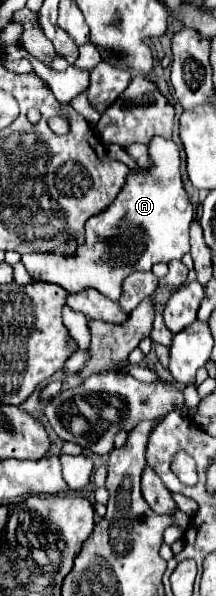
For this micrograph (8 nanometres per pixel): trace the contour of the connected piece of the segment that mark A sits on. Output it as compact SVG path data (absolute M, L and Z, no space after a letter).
M160 136L150 142L148 150L154 160L154 168L150 168L150 174L134 174L132 172L128 176L126 186L118 194L116 202L112 202L102 214L92 216L86 222L86 244L82 244L80 250L76 250L76 254L72 258L64 258L64 256L56 256L56 254L48 254L48 252L46 254L30 252L30 254L22 256L20 262L24 264L28 274L34 276L34 280L58 284L70 292L80 292L84 288L96 288L98 292L102 292L110 300L118 300L120 290L122 290L122 282L126 276L130 276L132 272L138 272L138 270L150 270L156 262L170 262L170 260L182 258L184 254L190 252L188 228L194 218L194 206L190 204L188 194L182 186L180 150L174 142L160 138Z

